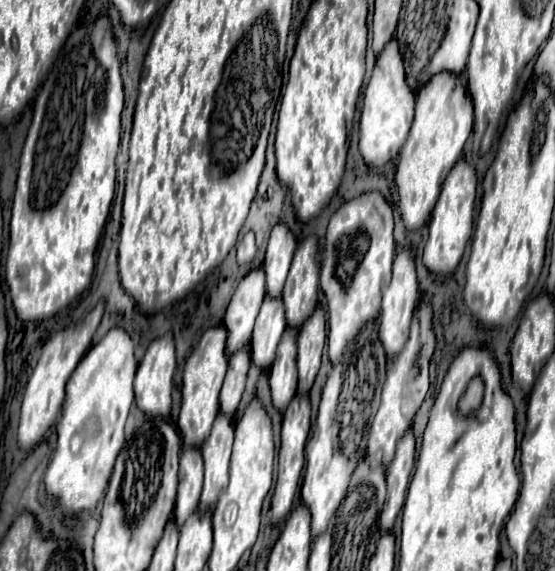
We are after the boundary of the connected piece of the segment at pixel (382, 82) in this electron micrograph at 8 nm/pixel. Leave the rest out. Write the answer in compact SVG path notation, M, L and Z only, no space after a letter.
M392 39L384 47L382 55L378 55L374 73L364 91L364 105L360 119L360 153L368 165L386 167L392 159L398 157L408 137L408 131L412 127L414 105L416 105L416 97L406 85L406 73L404 73L398 41Z

